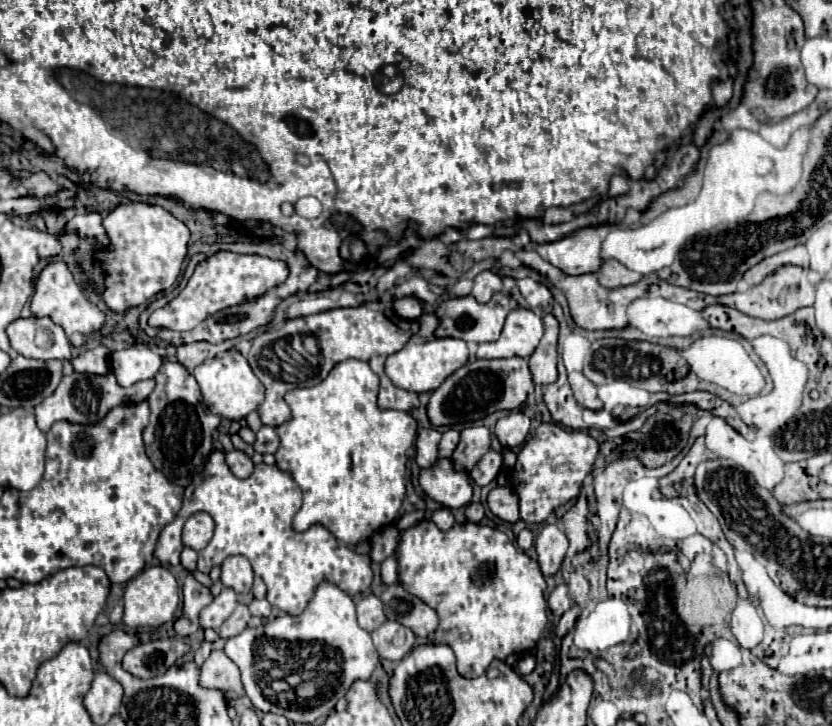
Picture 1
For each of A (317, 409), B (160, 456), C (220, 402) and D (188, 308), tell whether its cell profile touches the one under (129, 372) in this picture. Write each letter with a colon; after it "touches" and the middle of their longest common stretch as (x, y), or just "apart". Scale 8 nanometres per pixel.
A: apart
B: touches (158, 370)
C: apart
D: apart

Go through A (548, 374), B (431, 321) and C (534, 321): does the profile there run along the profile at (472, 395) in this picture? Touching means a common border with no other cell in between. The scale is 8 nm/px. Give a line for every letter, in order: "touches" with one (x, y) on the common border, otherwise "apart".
A: touches (530, 371)
B: touches (447, 377)
C: touches (501, 358)

